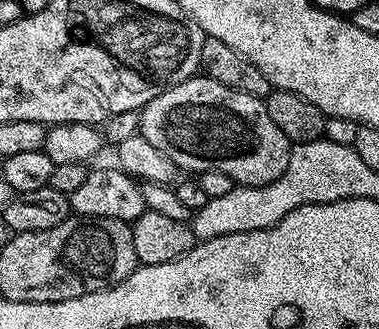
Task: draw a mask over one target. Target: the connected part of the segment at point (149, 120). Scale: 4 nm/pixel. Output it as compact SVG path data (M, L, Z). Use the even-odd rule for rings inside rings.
M205 73L195 74L164 93L152 97L138 116L140 133L183 172L219 171L235 185L268 185L284 173L291 142L268 117L265 102L257 95L220 85Z

